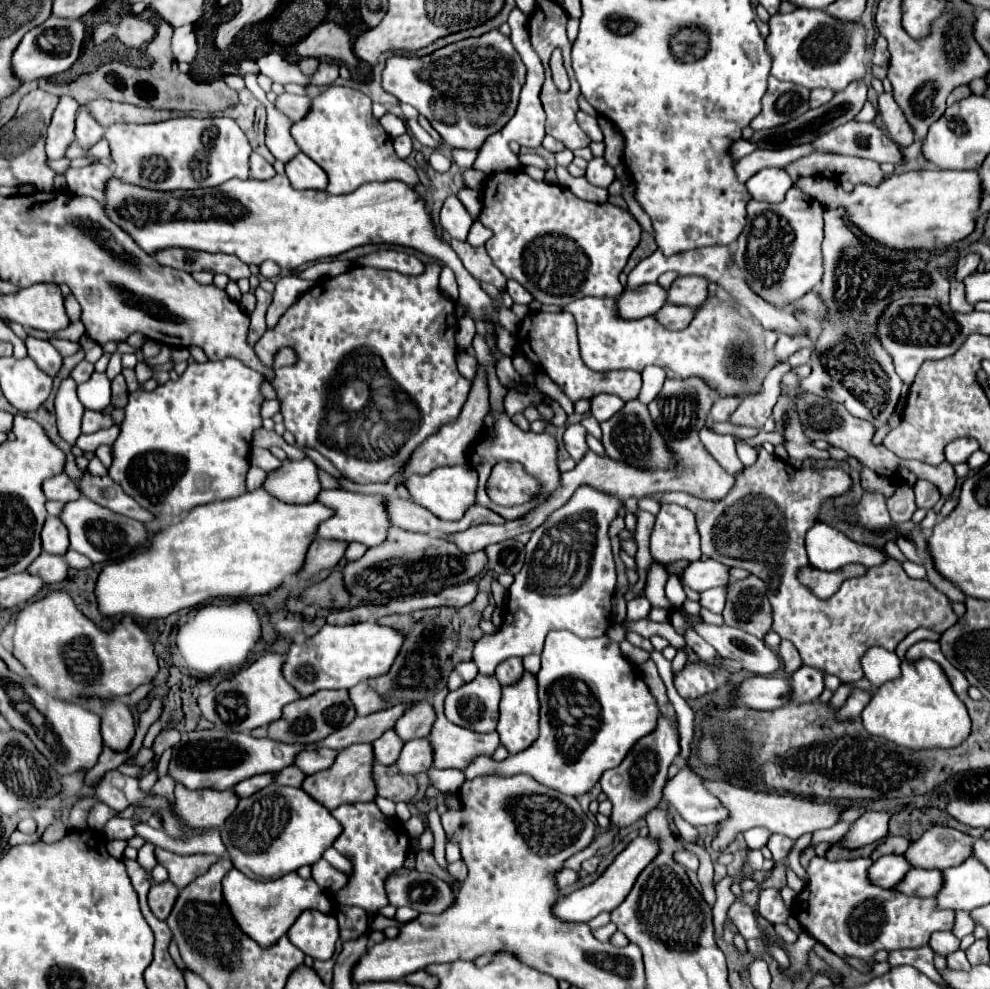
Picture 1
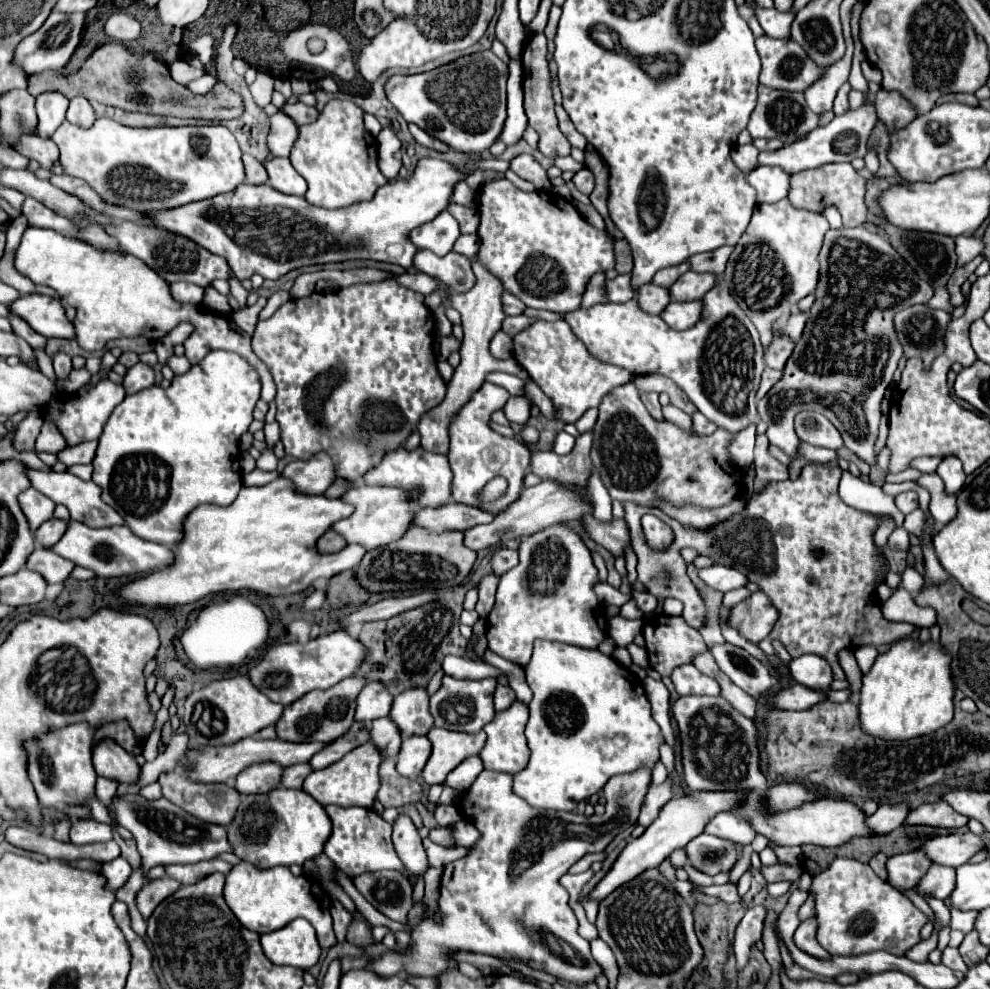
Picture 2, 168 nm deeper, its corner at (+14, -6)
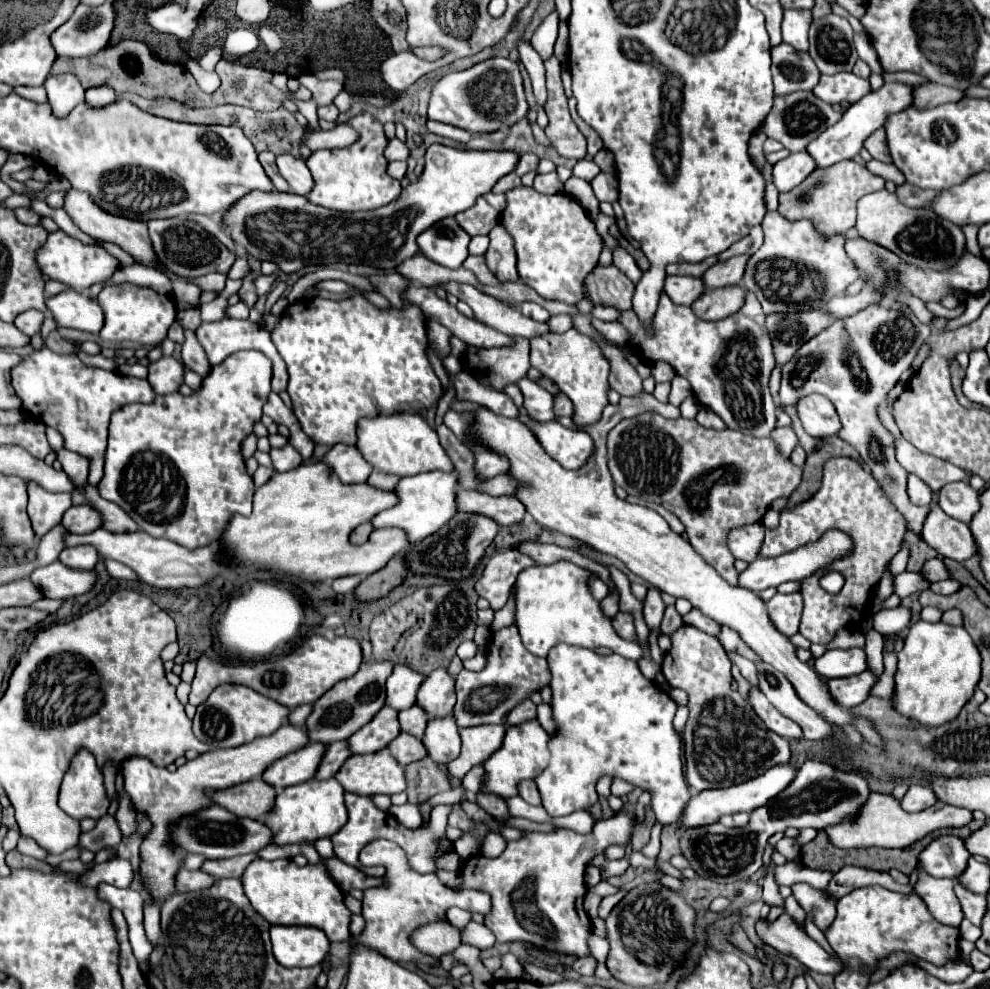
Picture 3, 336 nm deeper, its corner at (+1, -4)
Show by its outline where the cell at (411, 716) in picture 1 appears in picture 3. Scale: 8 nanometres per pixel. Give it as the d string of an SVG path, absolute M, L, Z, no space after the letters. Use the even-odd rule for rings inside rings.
M445 668L433 670L417 692L417 704L429 718L449 716L455 706L455 678Z

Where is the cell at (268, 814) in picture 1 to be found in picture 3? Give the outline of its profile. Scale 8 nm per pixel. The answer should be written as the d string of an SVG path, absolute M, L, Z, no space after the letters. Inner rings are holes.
M307 780L277 792L277 800L269 816L263 818L267 826L275 832L275 844L299 844L299 842L315 842L325 836L333 836L347 822L347 806L343 800L343 786L329 780Z

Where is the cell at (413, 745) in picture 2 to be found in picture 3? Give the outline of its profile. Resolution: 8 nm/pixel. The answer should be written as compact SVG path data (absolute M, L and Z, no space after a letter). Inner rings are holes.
M455 716L429 720L423 744L437 764L449 764L451 760L455 760L461 752L461 738Z

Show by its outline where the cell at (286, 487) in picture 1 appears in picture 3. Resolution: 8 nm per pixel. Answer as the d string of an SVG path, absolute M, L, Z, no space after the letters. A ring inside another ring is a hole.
M335 444L323 462L335 470L341 482L365 482L373 472L371 464L363 458L363 454L359 454L359 448L349 444Z

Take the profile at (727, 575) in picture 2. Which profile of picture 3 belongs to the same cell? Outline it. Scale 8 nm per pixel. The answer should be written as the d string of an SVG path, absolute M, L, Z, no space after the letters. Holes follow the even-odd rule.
M827 530L819 540L809 542L793 552L787 552L787 554L777 556L777 558L757 558L755 562L749 564L749 568L745 572L741 572L739 586L745 586L749 590L759 592L759 590L765 590L769 586L779 586L779 584L789 582L789 580L803 580L803 578L809 578L811 574L815 574L817 570L829 568L835 560L845 558L847 554L851 554L851 550L853 550L853 540L849 534L845 534L843 530Z

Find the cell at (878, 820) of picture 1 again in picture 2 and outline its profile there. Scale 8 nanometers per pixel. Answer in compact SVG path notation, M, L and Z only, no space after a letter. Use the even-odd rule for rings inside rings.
M882 804L872 816L866 818L866 826L870 828L872 834L888 834L896 830L906 820L906 816L908 816L906 804L898 804L898 806Z

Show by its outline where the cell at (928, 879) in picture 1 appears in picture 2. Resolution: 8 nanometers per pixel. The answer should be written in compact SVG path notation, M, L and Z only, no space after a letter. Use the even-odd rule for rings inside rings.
M934 864L930 868L930 872L926 872L926 876L922 876L922 882L918 882L914 886L914 890L920 896L930 896L930 898L946 900L950 896L950 892L954 890L954 884L956 884L954 868L946 868L946 866Z

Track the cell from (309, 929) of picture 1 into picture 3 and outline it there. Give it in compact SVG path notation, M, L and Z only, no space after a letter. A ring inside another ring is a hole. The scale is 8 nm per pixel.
M271 926L273 954L285 968L321 964L329 952L329 938L311 926Z

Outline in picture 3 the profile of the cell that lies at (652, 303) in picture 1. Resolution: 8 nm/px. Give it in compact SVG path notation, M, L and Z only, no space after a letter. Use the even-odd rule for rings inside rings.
M667 276L665 278L665 292L675 304L691 306L701 294L705 286L701 278L693 276Z

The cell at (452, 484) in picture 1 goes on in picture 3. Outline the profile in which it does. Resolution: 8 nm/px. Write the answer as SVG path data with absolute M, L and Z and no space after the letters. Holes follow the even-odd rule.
M391 414L361 418L357 426L357 448L373 464L375 470L383 470L397 476L413 476L431 470L451 470L453 462L439 446L435 430L425 422L421 414Z

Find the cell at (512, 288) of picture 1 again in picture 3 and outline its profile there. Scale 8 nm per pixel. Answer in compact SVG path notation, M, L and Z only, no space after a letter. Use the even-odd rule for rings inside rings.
M523 302L523 304L521 304L521 312L523 312L525 316L537 320L537 322L547 322L549 316L551 316L545 308L541 308L541 306L535 304L535 302Z

